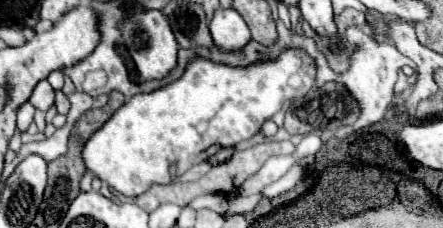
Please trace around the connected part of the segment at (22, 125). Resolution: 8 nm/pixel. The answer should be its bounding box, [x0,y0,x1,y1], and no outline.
[18,103,34,131]

